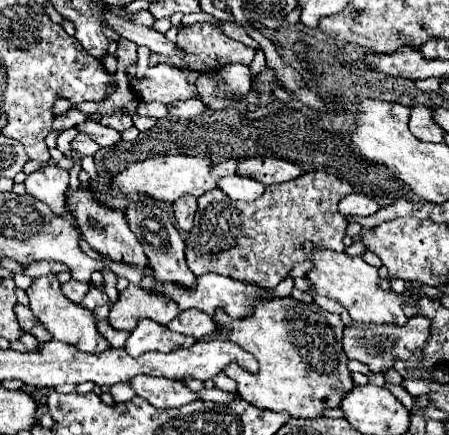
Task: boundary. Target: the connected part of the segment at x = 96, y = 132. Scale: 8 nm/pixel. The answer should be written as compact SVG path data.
M83 121L83 123L75 125L75 129L77 129L79 133L89 135L89 137L91 137L95 143L99 143L101 147L113 147L113 145L117 145L117 143L121 141L121 133L119 133L119 131L115 131L115 129L111 129L111 127L103 127L103 125L97 123L97 121Z

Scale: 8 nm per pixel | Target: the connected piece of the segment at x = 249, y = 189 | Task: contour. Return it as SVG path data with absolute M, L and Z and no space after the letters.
M245 175L223 177L219 179L217 187L225 191L231 199L239 199L239 201L255 201L265 193L265 185L261 181Z

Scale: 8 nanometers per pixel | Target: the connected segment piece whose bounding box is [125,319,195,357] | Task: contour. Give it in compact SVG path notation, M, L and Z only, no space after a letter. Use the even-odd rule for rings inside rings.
M141 319L137 327L131 331L125 349L131 357L139 357L145 351L173 351L179 347L189 347L193 343L195 343L193 337L173 333L169 331L169 327L159 325L151 319Z

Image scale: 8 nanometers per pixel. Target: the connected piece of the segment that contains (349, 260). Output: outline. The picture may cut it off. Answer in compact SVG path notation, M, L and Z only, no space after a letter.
M303 243L301 249L307 255L307 261L313 263L313 269L305 275L311 281L311 289L317 295L323 295L327 299L333 299L341 303L353 321L365 321L365 323L395 323L395 325L405 325L407 317L401 311L401 301L407 301L409 305L417 305L409 301L411 289L405 293L393 293L393 291L381 291L379 289L379 275L377 269L367 265L363 257L351 257L345 251L337 253L327 247L317 247L315 243Z

